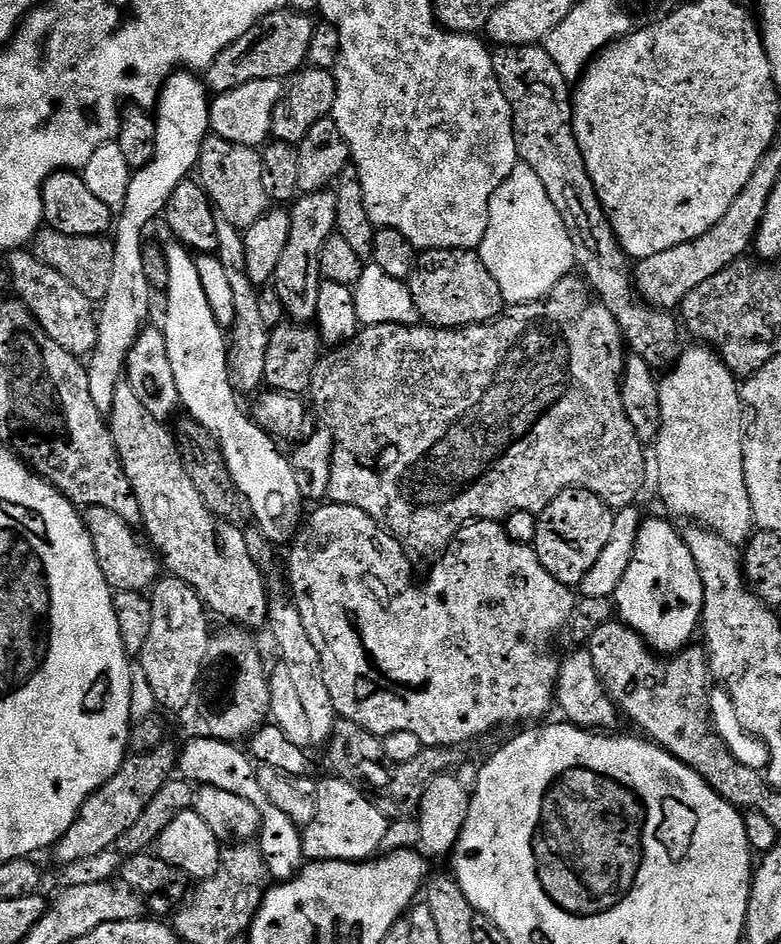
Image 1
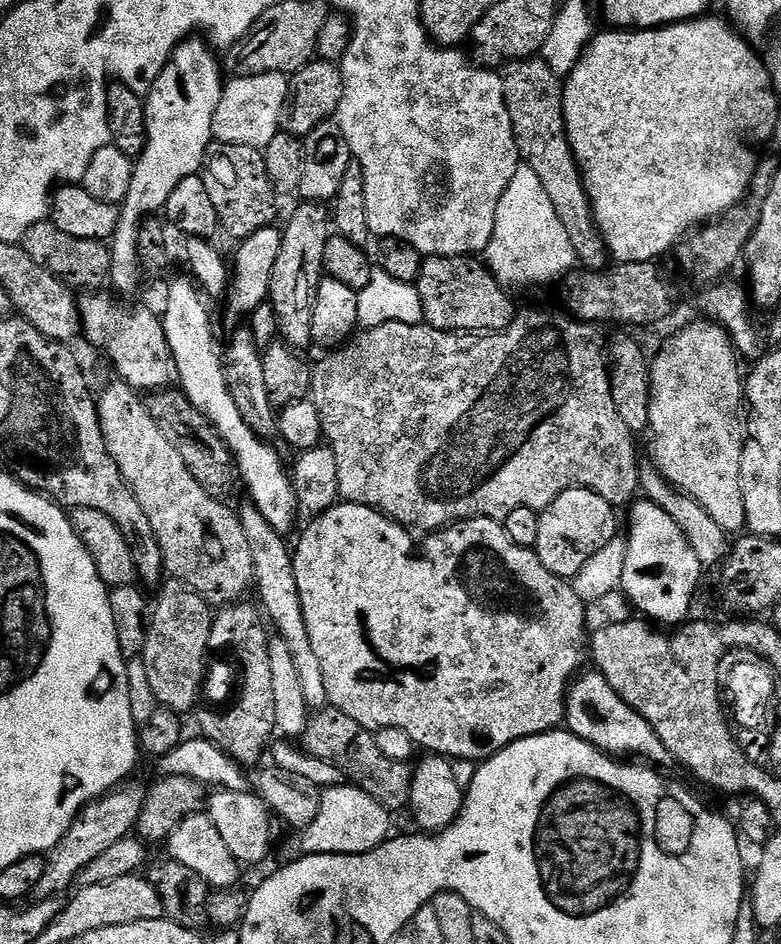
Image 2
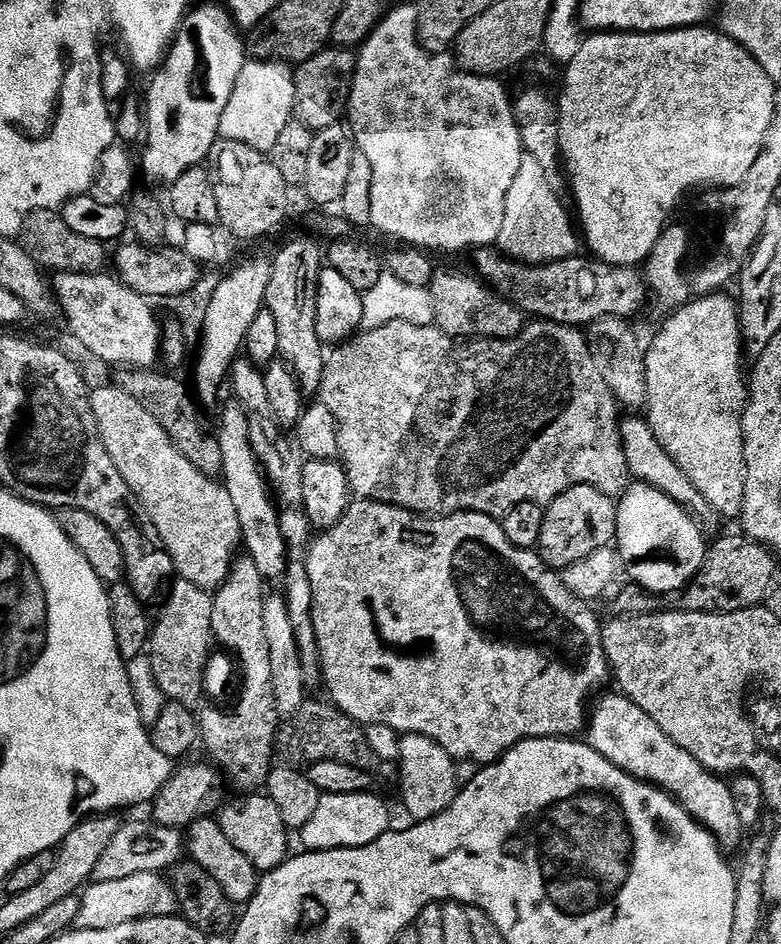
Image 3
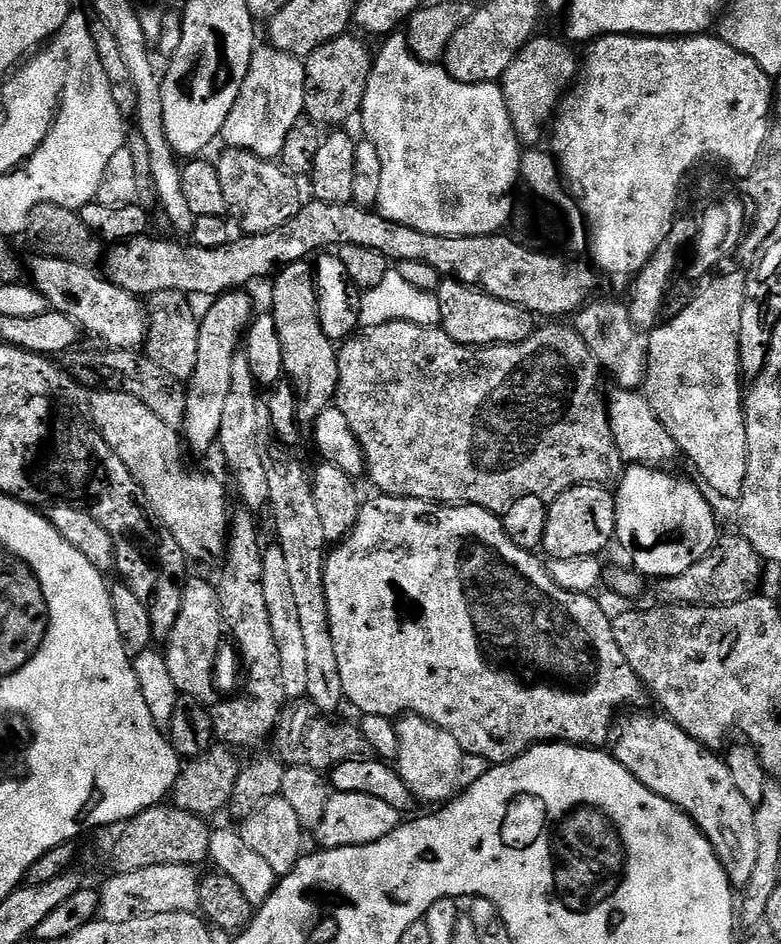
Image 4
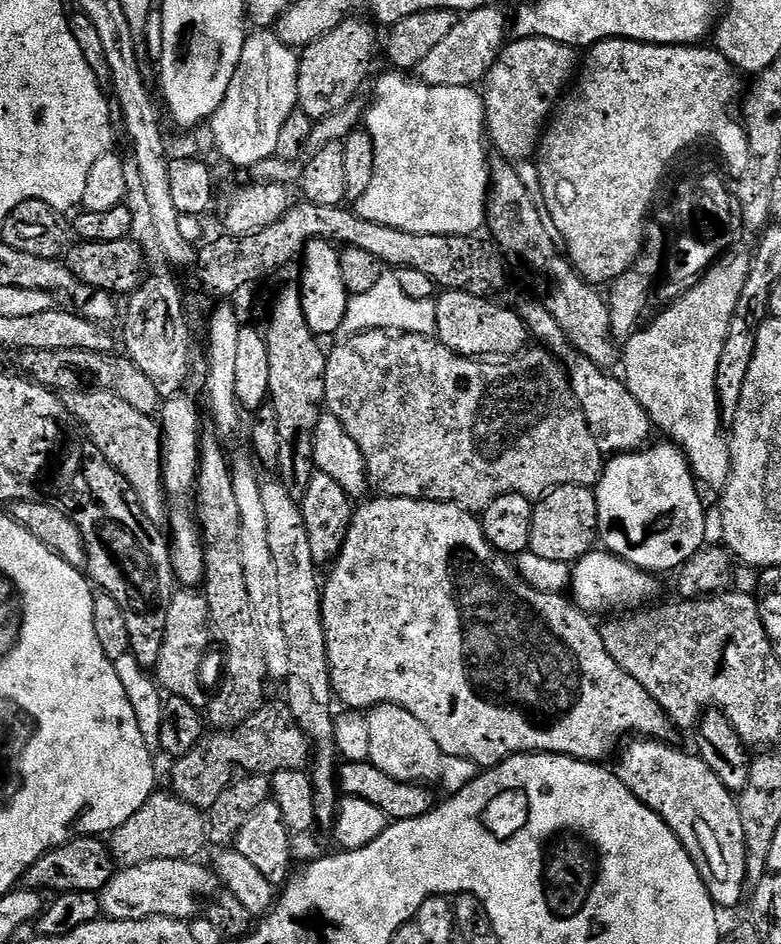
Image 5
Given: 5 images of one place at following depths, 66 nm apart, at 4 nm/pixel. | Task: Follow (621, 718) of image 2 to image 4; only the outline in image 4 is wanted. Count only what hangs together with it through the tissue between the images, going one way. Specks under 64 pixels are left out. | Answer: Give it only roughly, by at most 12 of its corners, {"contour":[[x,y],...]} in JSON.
{"contour":[[628,716],[616,761],[687,814],[747,885],[754,805],[673,720]]}

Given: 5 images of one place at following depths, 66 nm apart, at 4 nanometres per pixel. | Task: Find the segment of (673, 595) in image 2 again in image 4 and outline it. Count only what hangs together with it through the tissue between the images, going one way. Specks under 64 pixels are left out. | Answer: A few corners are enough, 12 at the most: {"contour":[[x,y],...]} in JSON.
{"contour":[[634,464],[614,536],[645,578],[716,545],[711,502],[672,470]]}

